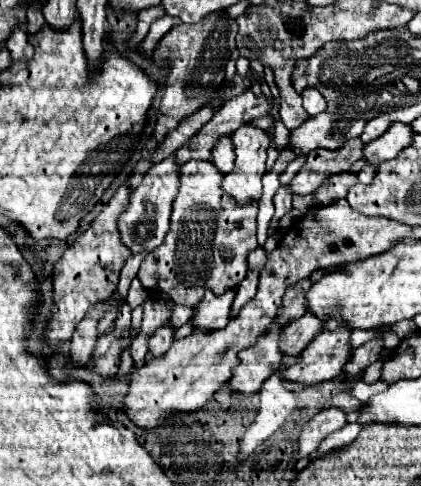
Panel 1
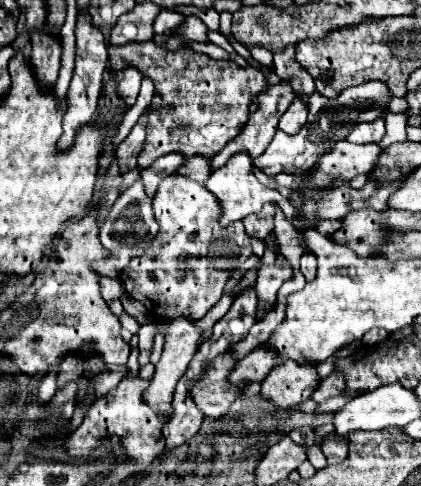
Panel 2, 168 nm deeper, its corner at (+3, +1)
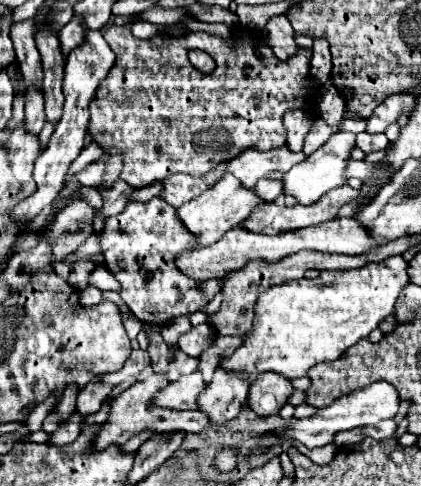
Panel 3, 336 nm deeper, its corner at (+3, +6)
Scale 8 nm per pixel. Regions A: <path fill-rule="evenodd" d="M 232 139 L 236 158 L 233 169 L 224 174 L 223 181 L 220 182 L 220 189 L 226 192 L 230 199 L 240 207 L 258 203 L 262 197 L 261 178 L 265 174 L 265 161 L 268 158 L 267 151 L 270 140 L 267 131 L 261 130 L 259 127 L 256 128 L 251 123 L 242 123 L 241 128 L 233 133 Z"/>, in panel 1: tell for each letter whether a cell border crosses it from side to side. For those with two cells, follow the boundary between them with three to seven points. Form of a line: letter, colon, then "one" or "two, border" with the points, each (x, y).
A: one

